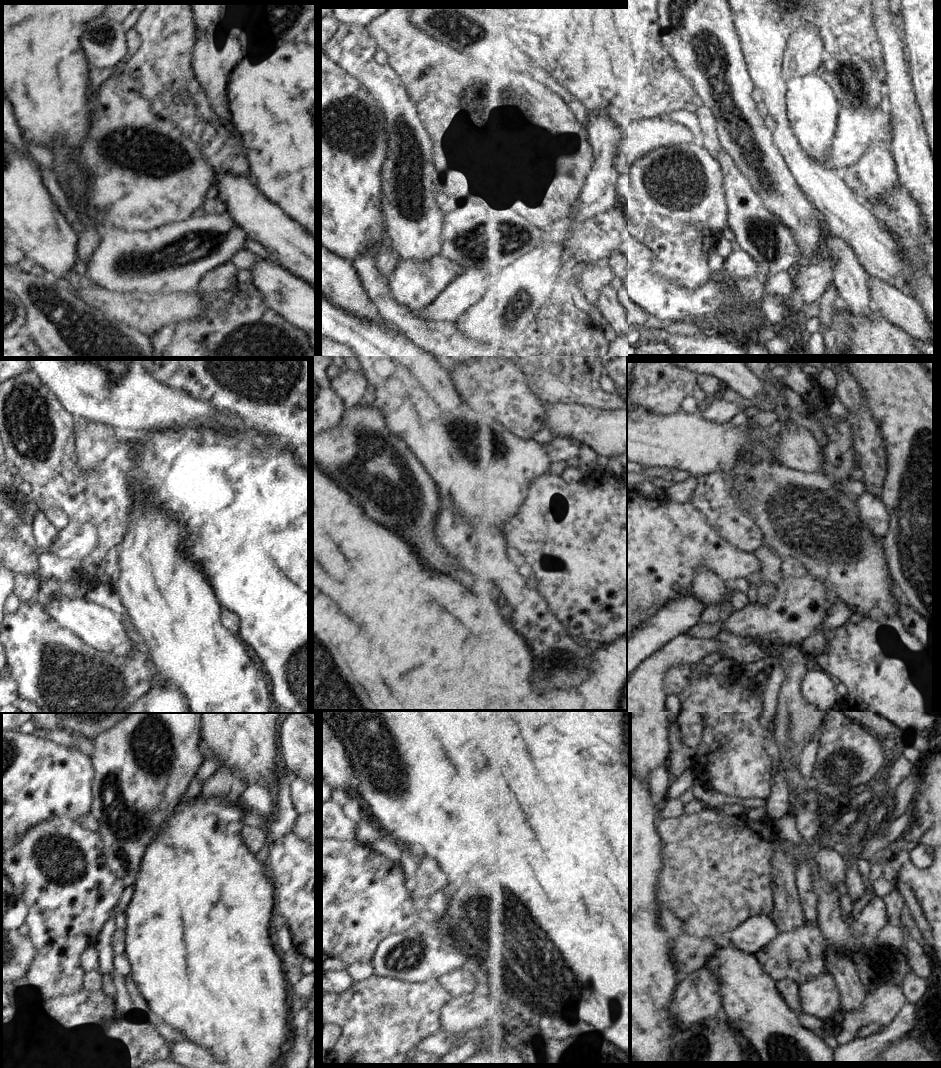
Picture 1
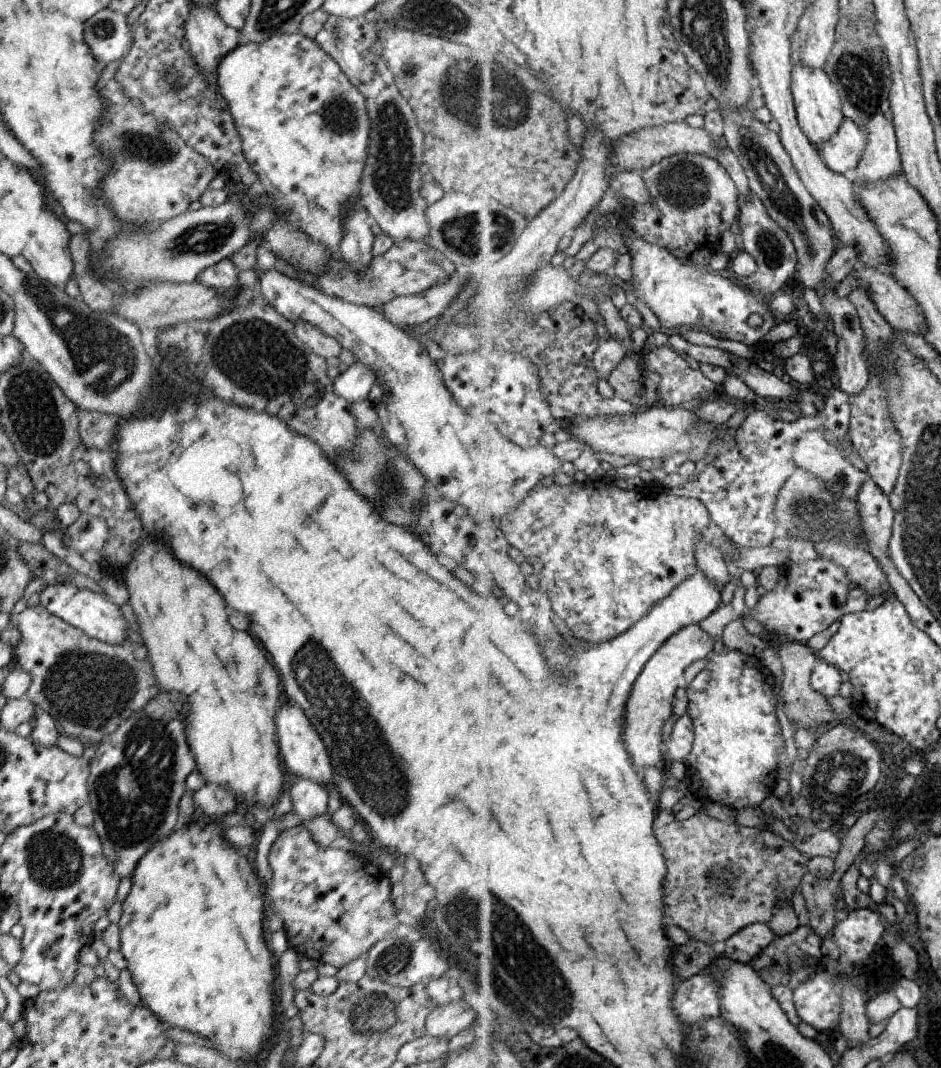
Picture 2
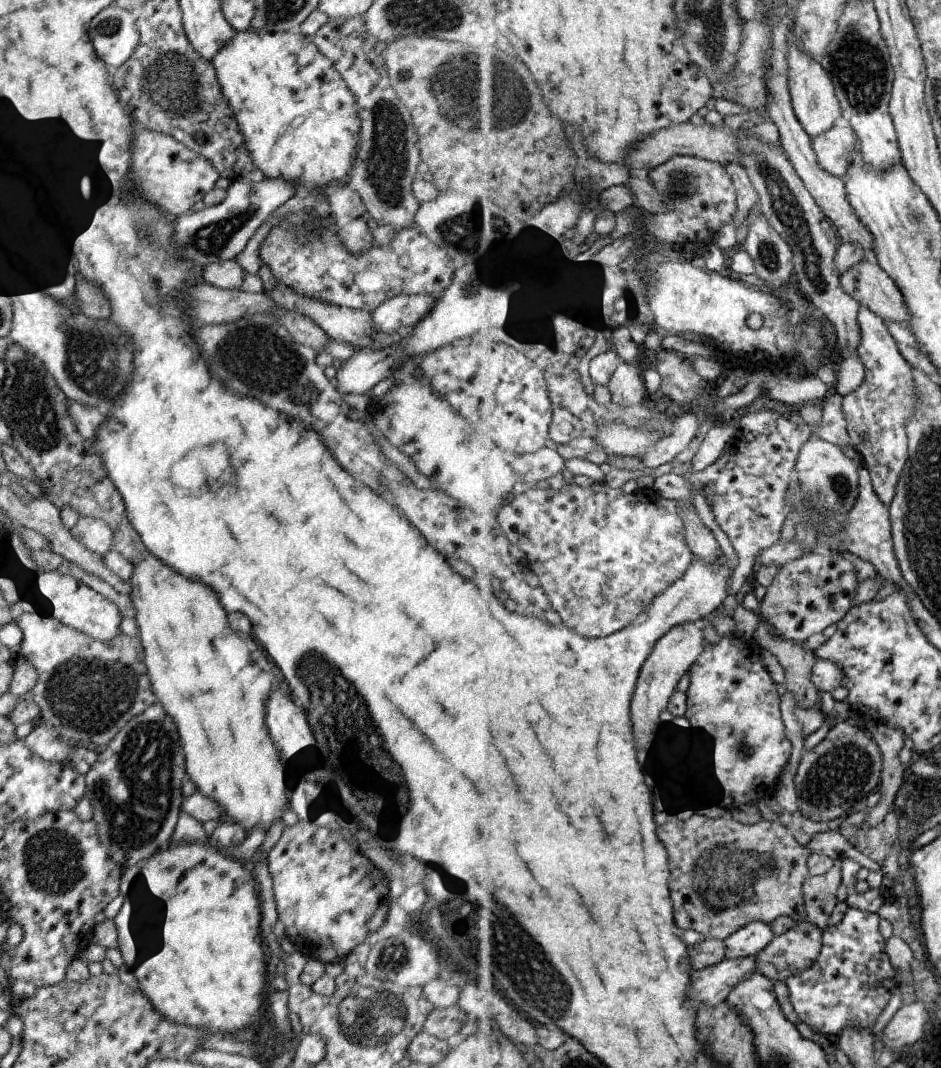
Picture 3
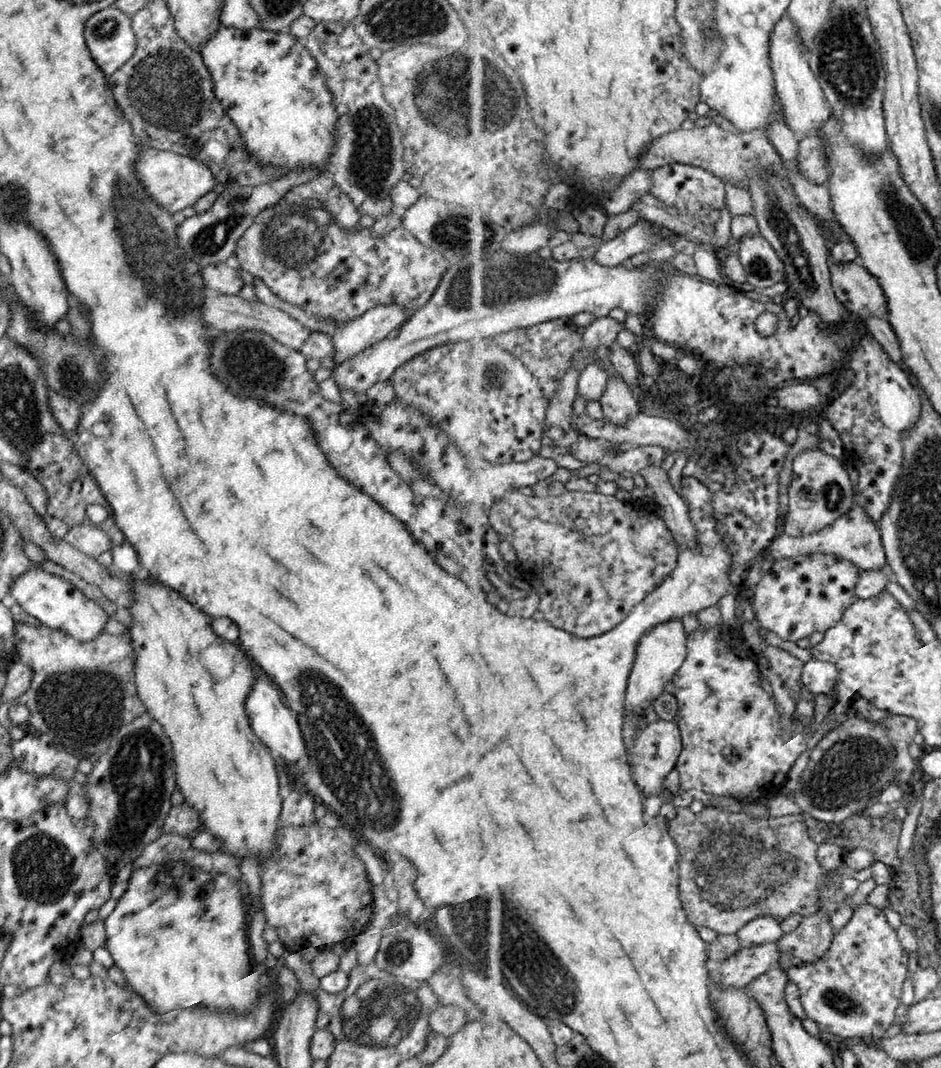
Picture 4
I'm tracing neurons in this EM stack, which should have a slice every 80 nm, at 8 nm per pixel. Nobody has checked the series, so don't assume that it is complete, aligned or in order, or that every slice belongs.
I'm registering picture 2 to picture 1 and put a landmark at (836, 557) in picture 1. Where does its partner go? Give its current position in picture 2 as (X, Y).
(845, 550)

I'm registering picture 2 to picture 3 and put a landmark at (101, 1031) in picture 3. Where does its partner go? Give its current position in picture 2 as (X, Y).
(101, 1031)

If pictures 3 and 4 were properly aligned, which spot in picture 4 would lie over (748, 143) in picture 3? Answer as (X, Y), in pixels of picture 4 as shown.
(738, 148)

